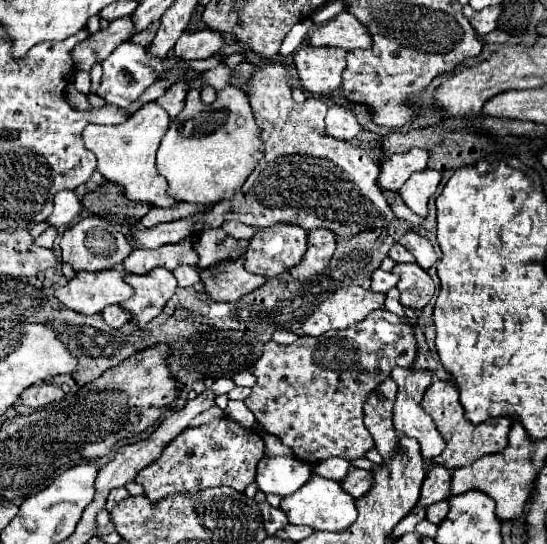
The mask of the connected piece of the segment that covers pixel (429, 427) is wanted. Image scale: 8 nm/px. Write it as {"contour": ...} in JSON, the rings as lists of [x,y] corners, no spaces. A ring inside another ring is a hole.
{"contour":[[[394,370],[392,372],[392,380],[398,384],[398,398],[394,404],[394,430],[396,436],[408,436],[408,438],[416,438],[420,442],[422,448],[422,458],[428,466],[434,464],[434,456],[442,454],[442,450],[446,448],[446,440],[442,438],[442,434],[436,430],[436,424],[432,420],[432,416],[420,406],[422,404],[422,396],[426,392],[426,388],[432,384],[432,372],[428,370]]]}

